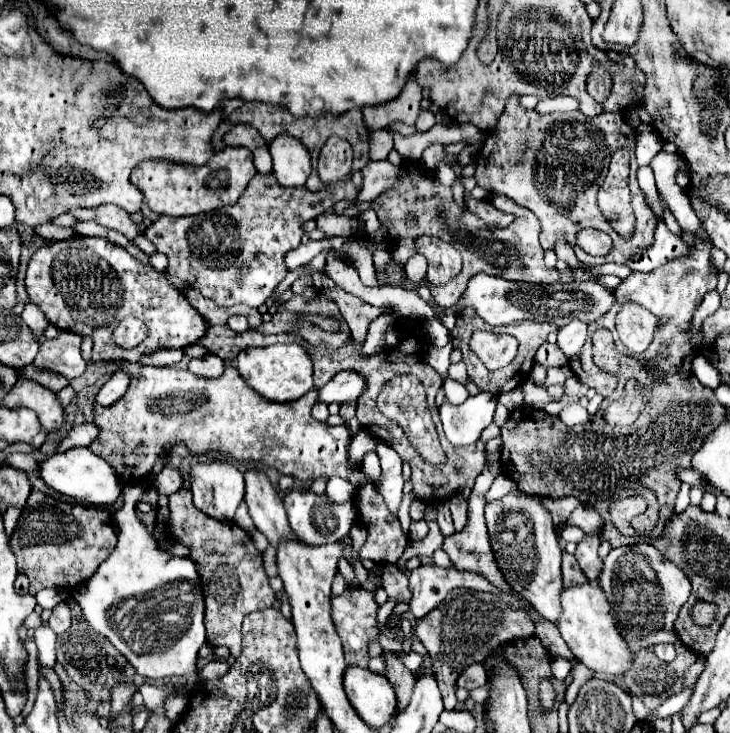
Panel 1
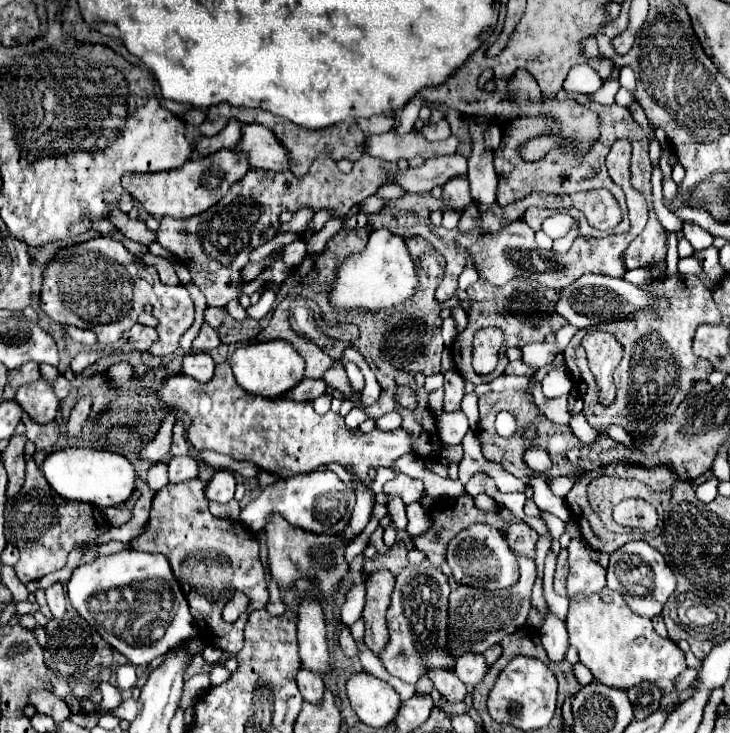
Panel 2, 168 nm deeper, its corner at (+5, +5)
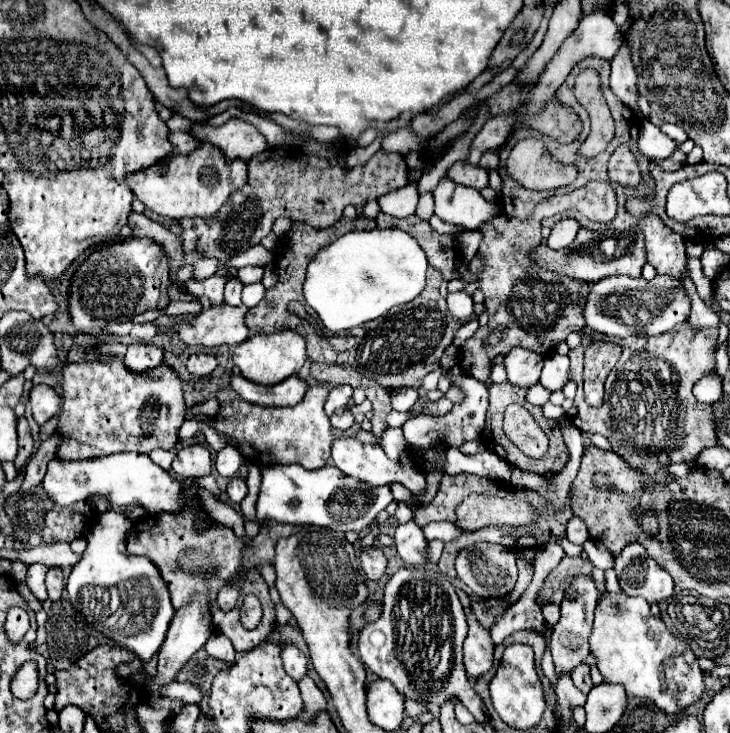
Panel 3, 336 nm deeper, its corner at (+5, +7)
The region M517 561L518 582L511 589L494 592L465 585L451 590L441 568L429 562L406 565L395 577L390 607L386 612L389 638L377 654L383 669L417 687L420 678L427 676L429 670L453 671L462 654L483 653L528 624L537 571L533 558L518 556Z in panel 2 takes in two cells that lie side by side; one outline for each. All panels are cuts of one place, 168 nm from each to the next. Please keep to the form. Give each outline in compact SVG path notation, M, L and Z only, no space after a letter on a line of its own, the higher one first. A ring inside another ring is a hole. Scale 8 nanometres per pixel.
M517 557L519 580L511 589L487 591L472 586L460 585L451 590L448 609L448 646L454 658L464 653L483 653L498 644L509 634L515 634L519 628L528 624L532 609L531 592L536 580L535 560L529 557Z
M429 562L406 565L395 577L390 607L386 612L388 642L377 654L383 669L403 682L417 687L418 681L429 670L449 670L456 667L448 646L448 609L451 589L441 568Z

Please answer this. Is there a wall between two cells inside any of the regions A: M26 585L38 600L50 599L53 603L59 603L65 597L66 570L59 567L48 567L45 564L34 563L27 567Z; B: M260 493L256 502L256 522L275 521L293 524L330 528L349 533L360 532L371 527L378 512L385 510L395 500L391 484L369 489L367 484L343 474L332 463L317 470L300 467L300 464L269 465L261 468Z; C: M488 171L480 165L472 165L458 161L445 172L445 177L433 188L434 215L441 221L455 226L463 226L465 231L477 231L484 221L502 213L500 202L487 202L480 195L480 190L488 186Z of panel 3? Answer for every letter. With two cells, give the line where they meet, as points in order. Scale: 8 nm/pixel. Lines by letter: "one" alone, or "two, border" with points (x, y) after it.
A: two, border (49, 567), (44, 581), (48, 598)
B: one
C: two, border (444, 177), (462, 183), (479, 190)

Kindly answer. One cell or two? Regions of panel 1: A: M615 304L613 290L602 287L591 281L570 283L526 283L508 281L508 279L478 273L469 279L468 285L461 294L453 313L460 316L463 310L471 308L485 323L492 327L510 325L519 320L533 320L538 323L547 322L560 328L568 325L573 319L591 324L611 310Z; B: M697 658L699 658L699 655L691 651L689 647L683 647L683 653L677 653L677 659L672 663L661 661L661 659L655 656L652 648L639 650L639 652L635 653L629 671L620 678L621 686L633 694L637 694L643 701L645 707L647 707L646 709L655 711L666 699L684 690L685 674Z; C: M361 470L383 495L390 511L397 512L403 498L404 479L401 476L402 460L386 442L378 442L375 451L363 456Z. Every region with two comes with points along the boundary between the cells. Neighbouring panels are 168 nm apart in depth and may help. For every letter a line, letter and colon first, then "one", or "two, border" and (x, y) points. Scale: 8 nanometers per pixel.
A: one
B: one
C: two, border (374, 451), (378, 456), (381, 469), (376, 482)

